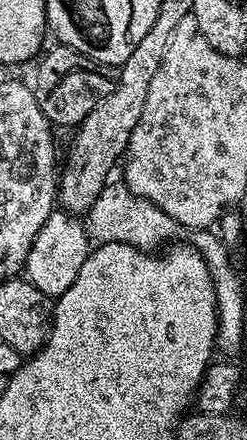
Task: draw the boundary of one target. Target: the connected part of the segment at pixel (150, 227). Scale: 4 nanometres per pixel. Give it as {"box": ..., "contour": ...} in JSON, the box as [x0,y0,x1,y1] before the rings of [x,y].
{"box":[86,180,182,252],"contour":[[[120,180],[109,181],[108,185],[102,188],[102,192],[98,192],[98,200],[94,200],[94,204],[88,209],[86,215],[86,229],[89,239],[97,243],[117,242],[149,252],[160,248],[160,245],[163,247],[179,239],[176,237],[182,234],[182,227],[173,218],[166,216],[162,208],[130,192],[130,188]]]}

